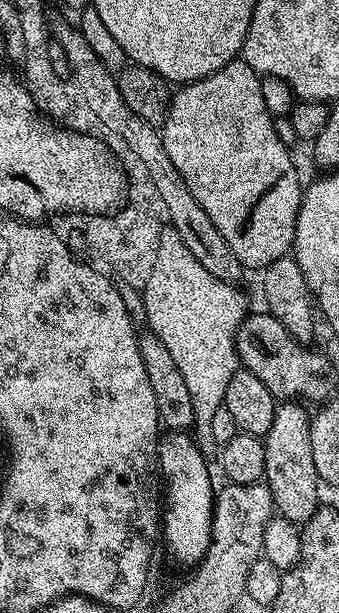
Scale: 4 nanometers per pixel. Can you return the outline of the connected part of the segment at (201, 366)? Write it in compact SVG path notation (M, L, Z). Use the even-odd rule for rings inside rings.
M167 233L159 240L157 247L157 261L153 263L152 274L149 275L149 283L143 288L142 316L147 317L150 332L155 333L157 339L165 343L166 350L173 355L177 368L181 371L185 384L189 387L190 398L195 412L193 424L193 436L200 446L211 447L215 440L211 434L213 427L213 415L218 409L223 408L225 391L229 387L229 379L241 368L239 356L235 350L235 336L239 330L239 324L248 316L247 297L239 290L238 284L230 285L221 279L213 279L197 259L193 259L193 251L181 243L181 237L175 233Z

